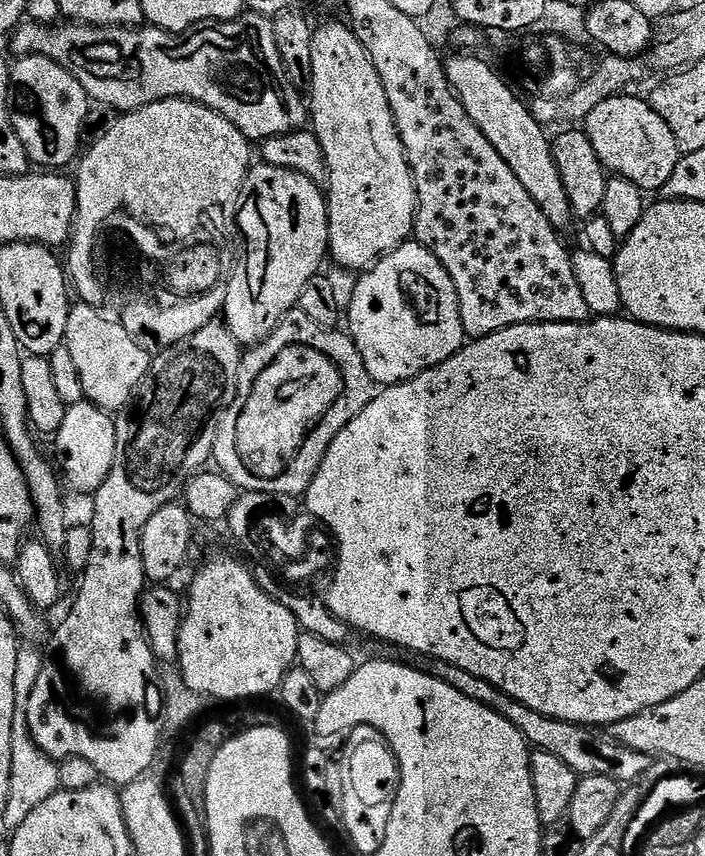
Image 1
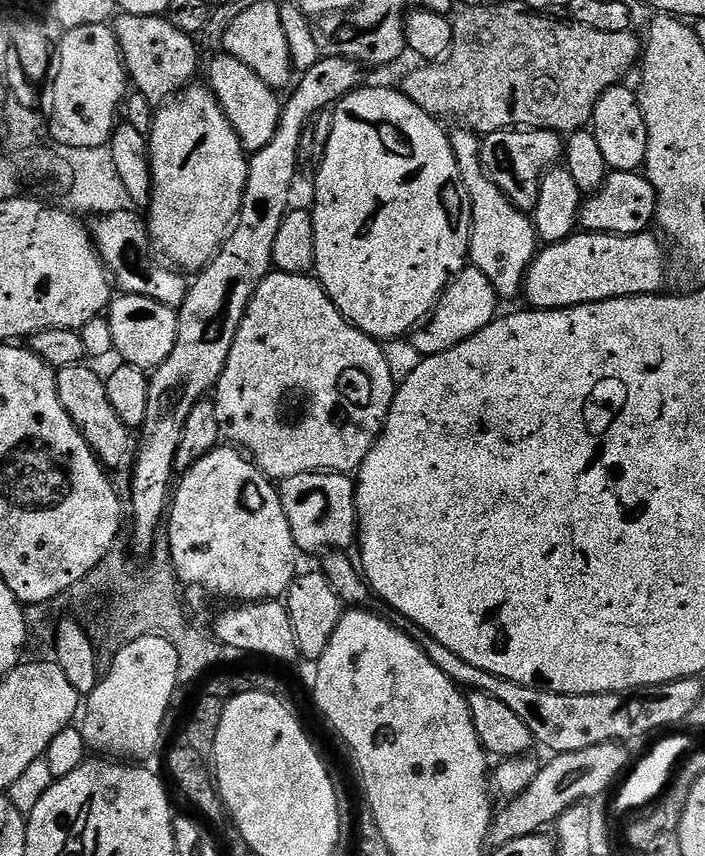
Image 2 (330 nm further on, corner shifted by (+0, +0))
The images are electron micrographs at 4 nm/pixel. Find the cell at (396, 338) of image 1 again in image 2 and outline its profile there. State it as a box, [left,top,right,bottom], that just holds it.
[411,267,498,357]

